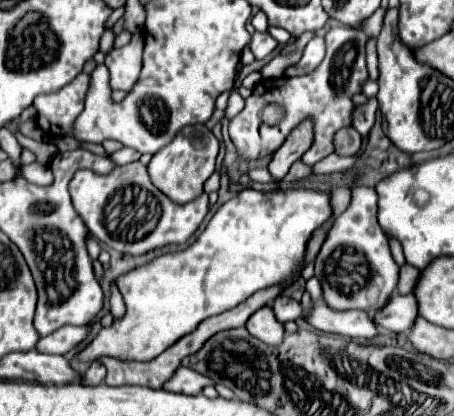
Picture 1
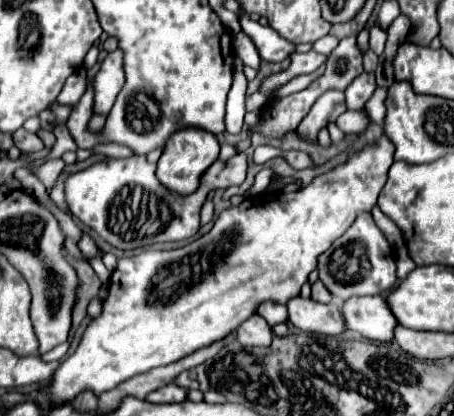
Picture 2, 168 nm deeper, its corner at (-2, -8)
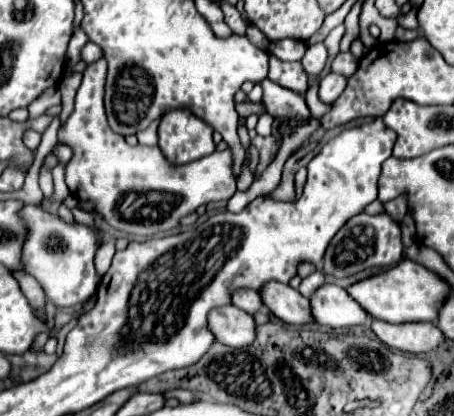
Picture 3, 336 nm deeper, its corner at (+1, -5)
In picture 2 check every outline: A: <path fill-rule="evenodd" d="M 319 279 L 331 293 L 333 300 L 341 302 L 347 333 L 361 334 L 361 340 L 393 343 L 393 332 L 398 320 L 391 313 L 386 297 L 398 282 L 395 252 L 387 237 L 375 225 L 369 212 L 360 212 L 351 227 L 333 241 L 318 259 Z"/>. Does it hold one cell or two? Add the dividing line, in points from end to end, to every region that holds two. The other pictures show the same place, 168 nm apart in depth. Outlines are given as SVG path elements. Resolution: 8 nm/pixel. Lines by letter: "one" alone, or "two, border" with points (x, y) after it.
A: two, border (384, 296), (382, 294), (352, 295), (341, 302)

